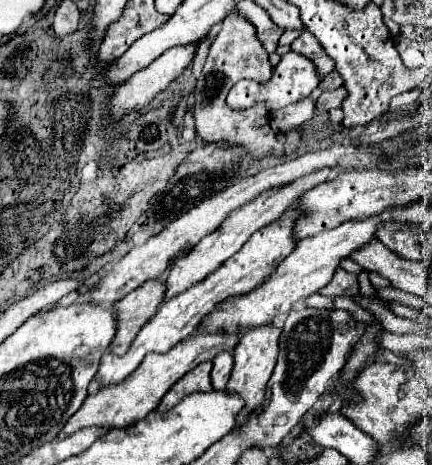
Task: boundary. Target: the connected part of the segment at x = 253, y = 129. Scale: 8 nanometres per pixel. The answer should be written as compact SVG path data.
M232 12L230 16L226 16L220 34L210 46L204 70L196 80L192 118L194 118L194 130L198 138L204 142L224 144L226 148L240 146L254 158L264 158L264 156L282 158L284 144L282 140L278 140L278 136L270 128L270 114L266 112L264 104L258 104L248 110L232 110L226 106L226 94L232 88L232 84L236 84L242 78L264 82L270 76L272 76L272 68L268 62L268 54L264 52L254 26L244 18L236 16L236 12Z

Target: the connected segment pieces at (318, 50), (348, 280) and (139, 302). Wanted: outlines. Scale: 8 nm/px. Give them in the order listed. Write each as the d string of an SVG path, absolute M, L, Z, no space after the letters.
M302 32L290 46L294 52L306 56L308 60L314 62L316 70L318 70L318 76L324 78L328 72L334 70L334 60L328 58L328 54L324 52L324 48L320 46L320 42L310 34L310 32Z
M338 268L338 272L334 272L330 284L326 288L322 288L322 296L342 296L342 294L348 294L348 296L354 296L358 292L358 280L356 280L356 274L348 274L346 270Z
M148 280L114 304L118 334L114 336L114 342L110 342L112 354L116 356L126 354L134 336L156 314L156 308L162 302L162 298L164 298L164 282Z

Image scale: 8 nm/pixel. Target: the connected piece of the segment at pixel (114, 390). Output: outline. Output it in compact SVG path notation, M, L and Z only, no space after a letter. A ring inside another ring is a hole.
M198 334L182 340L166 354L150 354L140 364L136 372L132 372L122 384L114 384L112 388L100 388L94 396L86 396L82 408L64 424L62 432L58 434L58 440L64 440L66 436L72 436L74 432L82 428L128 428L130 424L136 424L138 420L146 418L152 410L158 408L164 394L170 390L170 386L180 380L186 372L190 372L200 362L212 360L218 352L228 350L232 352L238 342L238 334Z

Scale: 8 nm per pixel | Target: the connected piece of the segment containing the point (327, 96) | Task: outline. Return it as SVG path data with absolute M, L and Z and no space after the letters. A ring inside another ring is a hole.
M338 88L336 92L322 92L320 98L316 100L316 110L326 112L326 110L332 110L332 108L340 108L340 104L346 96L344 92L346 92L344 88Z

